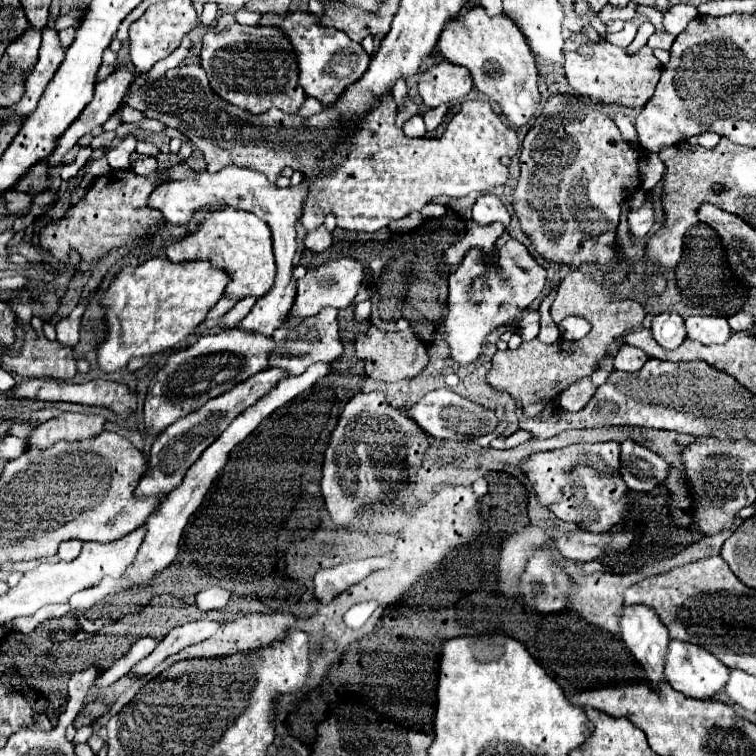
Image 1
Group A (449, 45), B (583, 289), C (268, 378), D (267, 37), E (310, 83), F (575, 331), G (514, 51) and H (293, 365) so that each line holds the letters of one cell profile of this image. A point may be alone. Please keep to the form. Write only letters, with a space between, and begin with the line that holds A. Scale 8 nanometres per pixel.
A G
B
C
D
E
F
H

